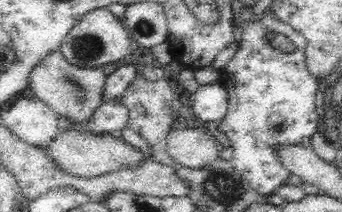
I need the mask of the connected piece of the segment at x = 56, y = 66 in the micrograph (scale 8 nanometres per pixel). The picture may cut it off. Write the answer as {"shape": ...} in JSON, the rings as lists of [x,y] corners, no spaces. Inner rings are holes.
{"shape":[[[57,51],[41,61],[30,73],[28,86],[34,91],[34,96],[48,104],[63,125],[89,121],[91,112],[101,102],[102,87],[105,83],[104,75],[99,69],[72,67],[64,61],[62,54]]]}

